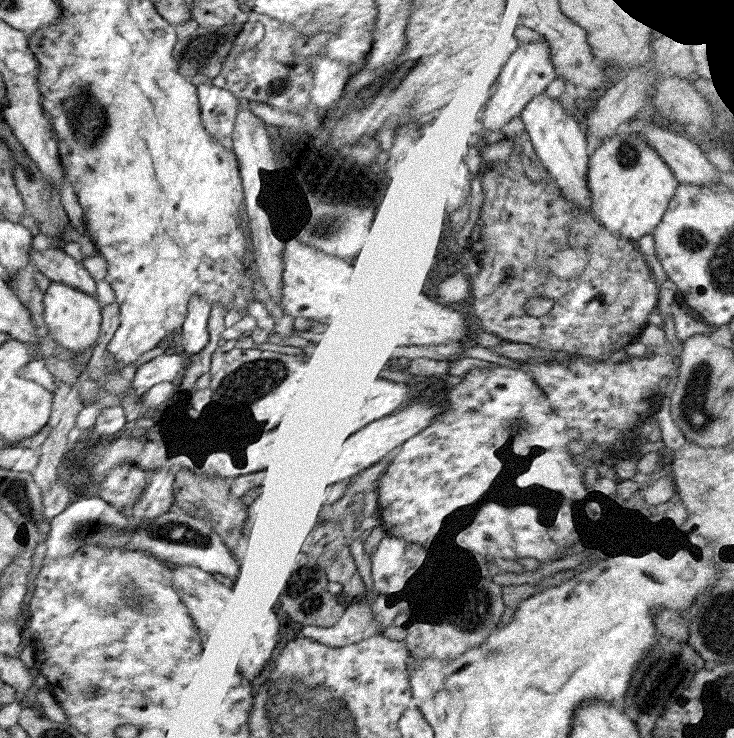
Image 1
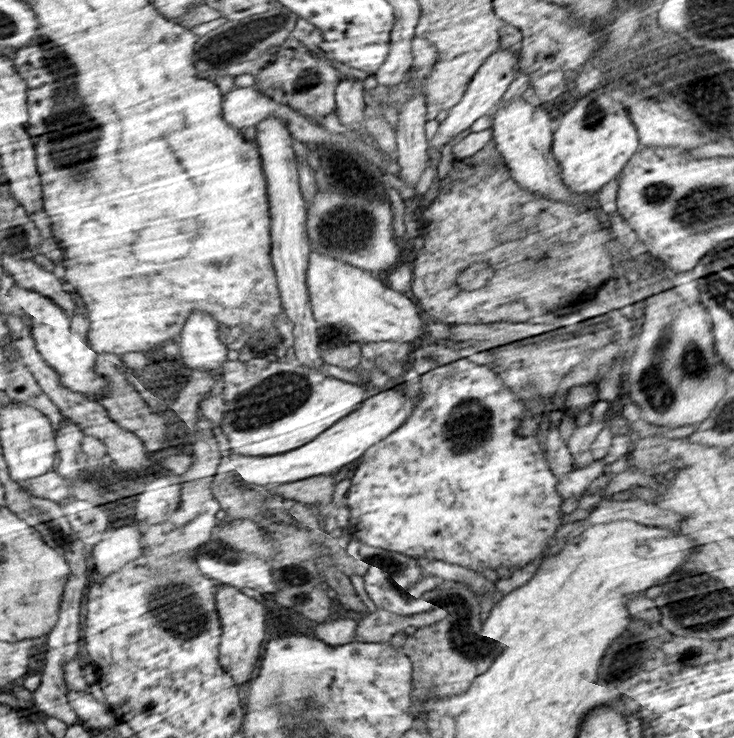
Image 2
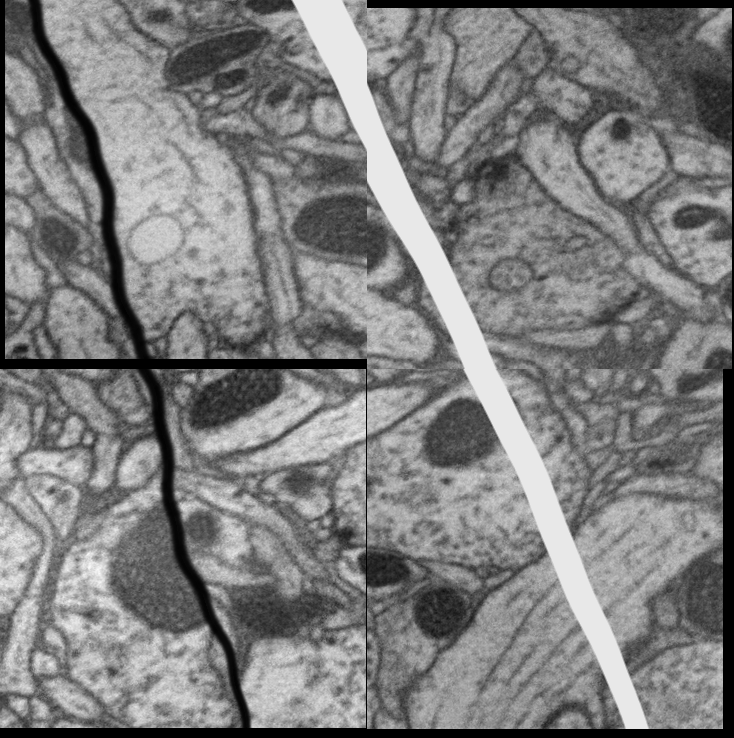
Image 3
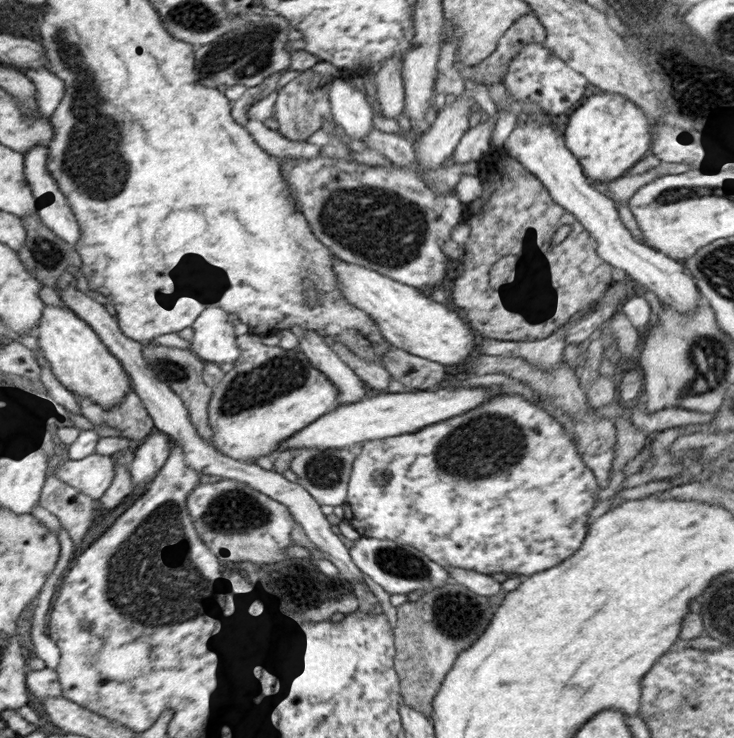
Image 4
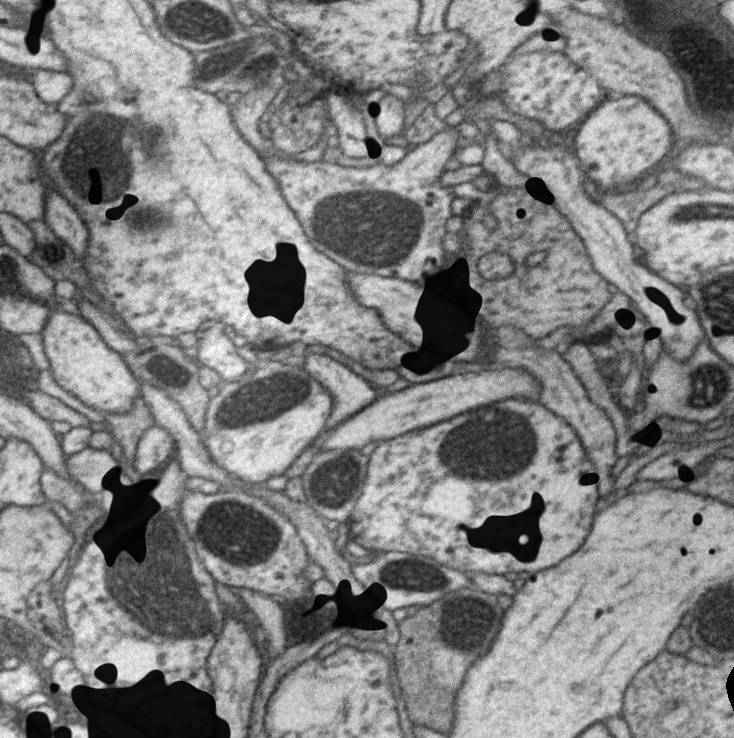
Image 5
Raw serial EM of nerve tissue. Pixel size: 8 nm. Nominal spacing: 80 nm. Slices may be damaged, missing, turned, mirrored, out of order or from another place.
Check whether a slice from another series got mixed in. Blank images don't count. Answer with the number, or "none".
none

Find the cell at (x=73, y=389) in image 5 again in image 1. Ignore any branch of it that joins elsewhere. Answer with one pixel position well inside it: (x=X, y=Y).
(x=76, y=322)

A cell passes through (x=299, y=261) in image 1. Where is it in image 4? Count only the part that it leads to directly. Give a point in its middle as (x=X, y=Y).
(x=407, y=321)

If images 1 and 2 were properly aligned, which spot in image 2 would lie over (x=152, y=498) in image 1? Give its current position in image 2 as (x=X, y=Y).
(x=191, y=523)

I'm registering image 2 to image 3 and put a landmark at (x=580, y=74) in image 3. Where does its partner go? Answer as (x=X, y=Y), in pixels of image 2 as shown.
(x=560, y=59)

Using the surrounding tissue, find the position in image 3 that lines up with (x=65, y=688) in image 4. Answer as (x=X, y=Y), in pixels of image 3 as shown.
(x=73, y=673)

